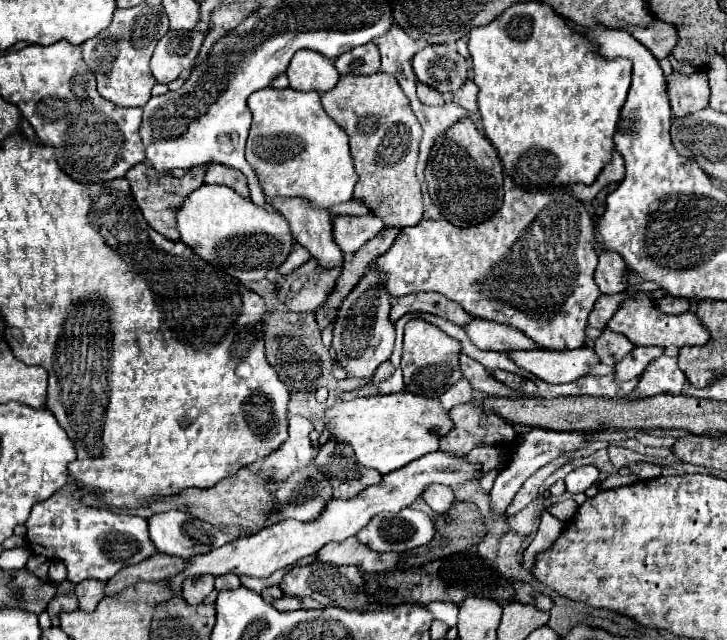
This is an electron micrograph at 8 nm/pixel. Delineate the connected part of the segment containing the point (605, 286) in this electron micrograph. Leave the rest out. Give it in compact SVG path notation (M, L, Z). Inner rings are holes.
M599 252L599 264L595 268L595 282L601 290L601 294L619 294L625 290L623 274L627 270L627 264L623 258L619 258L617 252Z

